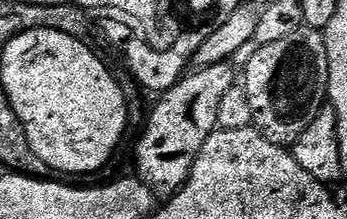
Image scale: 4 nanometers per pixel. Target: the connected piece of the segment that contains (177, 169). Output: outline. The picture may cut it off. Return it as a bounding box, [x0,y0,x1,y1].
[136,64,235,194]

